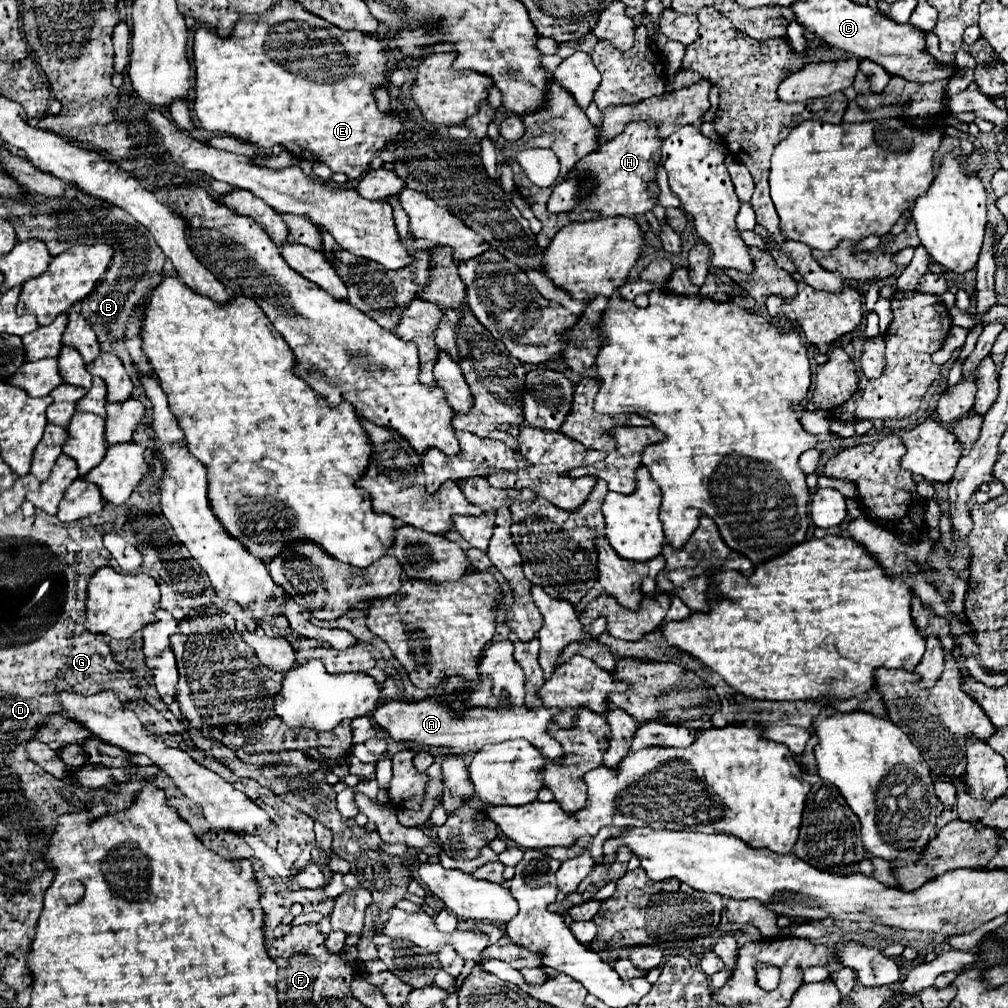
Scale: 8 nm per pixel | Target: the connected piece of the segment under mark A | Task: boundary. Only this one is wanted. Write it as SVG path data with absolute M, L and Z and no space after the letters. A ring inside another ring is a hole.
M429 697L417 703L407 701L387 701L373 709L371 719L377 727L385 729L393 741L417 743L425 747L451 747L459 753L477 753L487 743L503 743L509 739L525 739L537 749L545 749L545 757L551 761L563 759L563 747L549 735L549 727L553 725L553 717L557 709L535 707L527 709L525 705L515 709L463 709L463 713L455 713L447 709L441 701Z

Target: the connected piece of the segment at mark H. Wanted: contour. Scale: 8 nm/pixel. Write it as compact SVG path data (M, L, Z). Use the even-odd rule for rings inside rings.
M647 121L631 123L625 127L625 131L621 135L603 143L599 151L583 157L579 161L577 169L571 173L571 177L553 187L547 209L553 213L561 213L561 211L567 213L577 203L583 201L587 207L601 213L601 217L643 215L657 205L657 197L653 197L649 193L649 185L657 181L655 169L659 165L661 165L661 139L657 135L657 125L647 123ZM583 175L589 175L591 183L595 185L593 193L585 195L585 197L581 197L581 193L579 193L579 183L581 183Z

